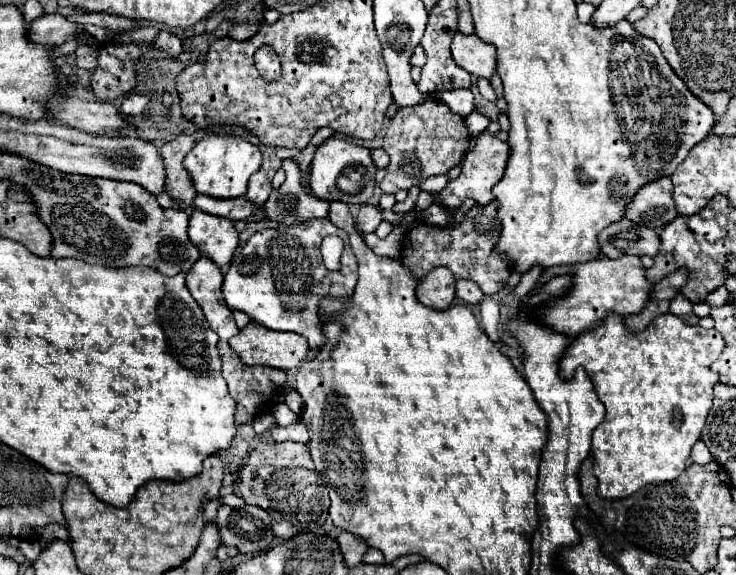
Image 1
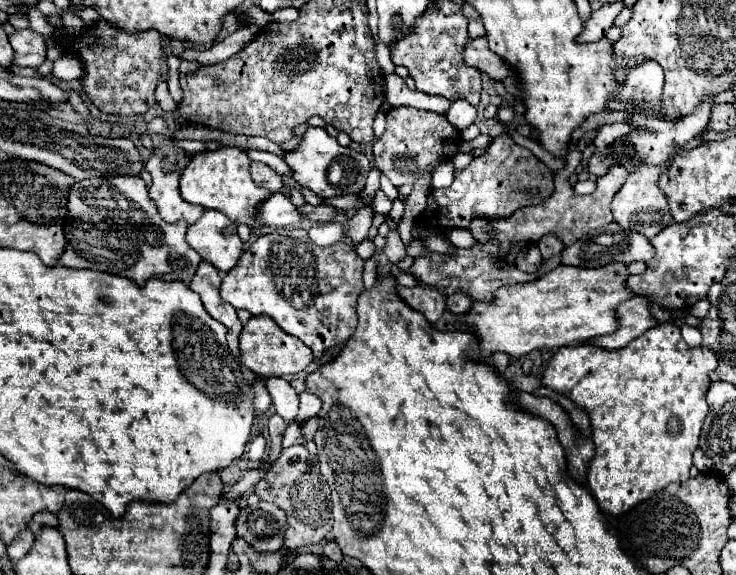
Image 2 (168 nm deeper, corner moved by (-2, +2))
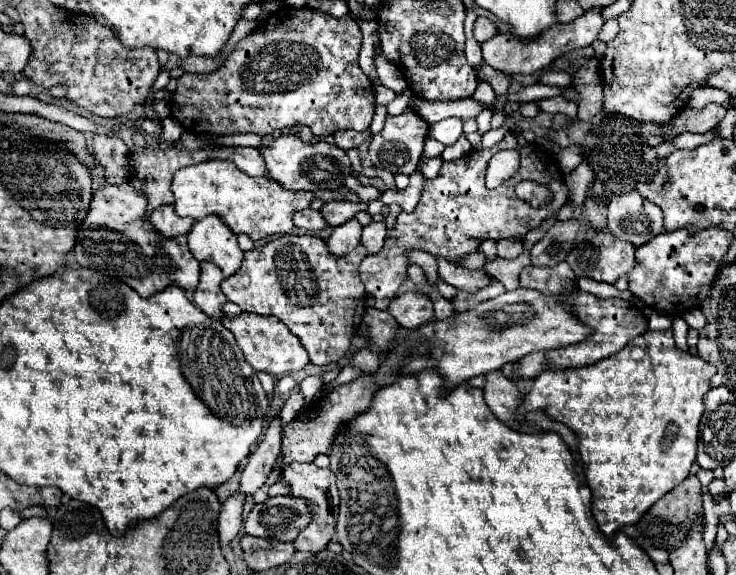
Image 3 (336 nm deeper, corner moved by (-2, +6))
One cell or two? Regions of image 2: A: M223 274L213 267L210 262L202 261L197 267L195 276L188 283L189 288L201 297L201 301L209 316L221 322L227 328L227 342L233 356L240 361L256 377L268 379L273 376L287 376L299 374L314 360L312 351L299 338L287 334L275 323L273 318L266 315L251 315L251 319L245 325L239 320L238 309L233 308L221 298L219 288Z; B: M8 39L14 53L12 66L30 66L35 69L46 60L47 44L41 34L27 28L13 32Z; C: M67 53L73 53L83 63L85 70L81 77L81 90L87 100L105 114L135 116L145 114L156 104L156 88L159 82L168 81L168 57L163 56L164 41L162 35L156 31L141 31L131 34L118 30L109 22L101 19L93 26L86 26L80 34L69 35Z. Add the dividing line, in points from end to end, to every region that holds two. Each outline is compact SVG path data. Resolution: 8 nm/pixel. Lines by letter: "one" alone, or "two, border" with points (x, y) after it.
A: two, border (243, 324), (237, 340), (240, 360)
B: one
C: one

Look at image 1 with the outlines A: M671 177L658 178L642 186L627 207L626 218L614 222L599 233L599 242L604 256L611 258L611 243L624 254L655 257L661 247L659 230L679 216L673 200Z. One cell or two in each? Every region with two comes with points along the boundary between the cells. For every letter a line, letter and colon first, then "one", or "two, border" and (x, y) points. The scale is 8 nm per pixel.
A: two, border (626, 217), (636, 224), (643, 223), (658, 230)

